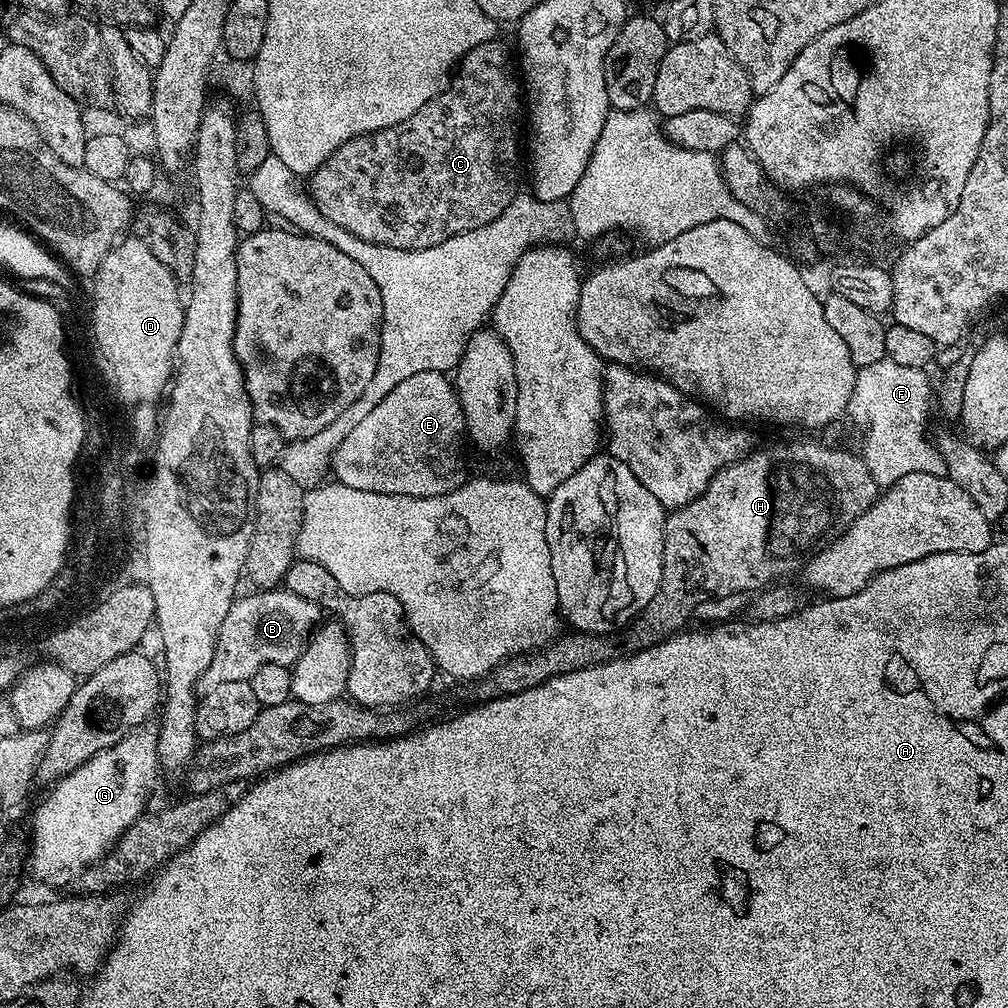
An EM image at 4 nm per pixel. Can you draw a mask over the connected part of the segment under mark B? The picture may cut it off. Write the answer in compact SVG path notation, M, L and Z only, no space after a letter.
M256 590L253 593L253 596L241 595L232 601L230 614L226 614L222 630L218 630L214 658L210 658L210 666L206 666L202 681L205 689L222 682L251 681L252 675L267 664L291 668L321 623L322 609L297 594L287 590Z

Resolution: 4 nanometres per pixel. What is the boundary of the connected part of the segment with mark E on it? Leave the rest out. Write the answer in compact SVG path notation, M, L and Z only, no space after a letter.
M423 372L414 374L398 382L346 438L342 446L332 455L331 475L354 490L370 490L374 494L402 494L414 498L430 498L438 494L450 494L464 485L464 460L460 457L460 439L466 436L464 415L453 381L442 372Z

